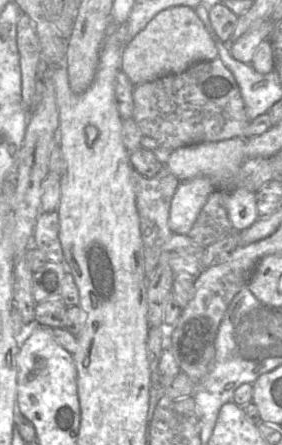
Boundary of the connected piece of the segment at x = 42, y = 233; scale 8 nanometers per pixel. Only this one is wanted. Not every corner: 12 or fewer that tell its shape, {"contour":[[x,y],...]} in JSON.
{"contour":[[57,211],[40,213],[32,245],[63,263]]}

